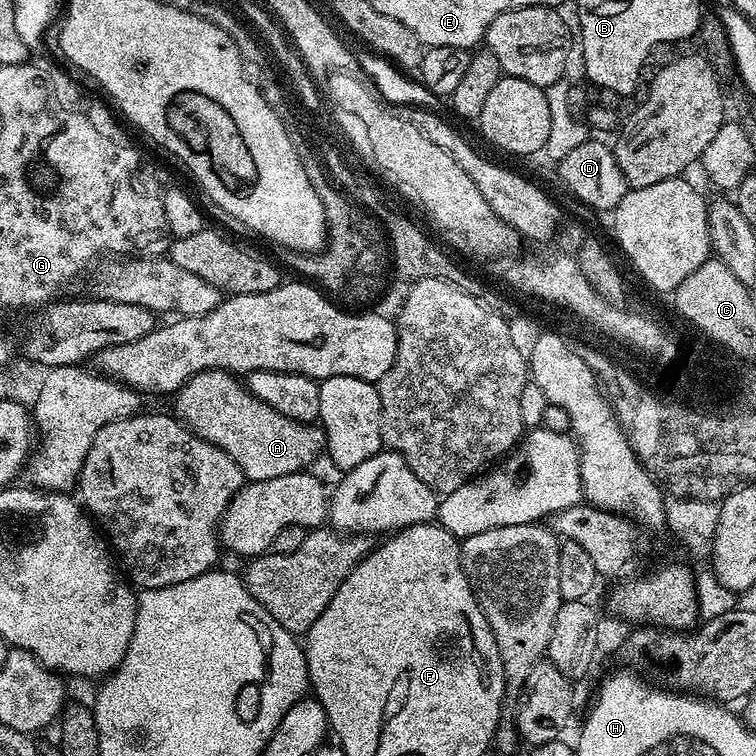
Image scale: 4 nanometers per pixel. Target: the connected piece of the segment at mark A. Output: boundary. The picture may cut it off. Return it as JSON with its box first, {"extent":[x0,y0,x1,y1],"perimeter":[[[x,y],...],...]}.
{"extent":[175,368,325,481],"perimeter":[[[217,368],[206,370],[202,374],[194,374],[194,378],[190,378],[181,386],[179,392],[175,393],[175,415],[183,420],[184,425],[194,434],[198,434],[206,442],[226,450],[226,454],[230,454],[230,458],[234,458],[234,462],[238,462],[245,481],[282,478],[282,474],[302,472],[312,466],[308,464],[314,463],[316,455],[319,452],[321,455],[322,449],[325,447],[324,430],[319,423],[303,424],[294,418],[286,418],[282,414],[278,414],[278,410],[266,406],[266,402],[262,402],[254,395],[247,383],[240,381],[239,384],[236,380],[239,379],[233,373],[223,372]]]}

